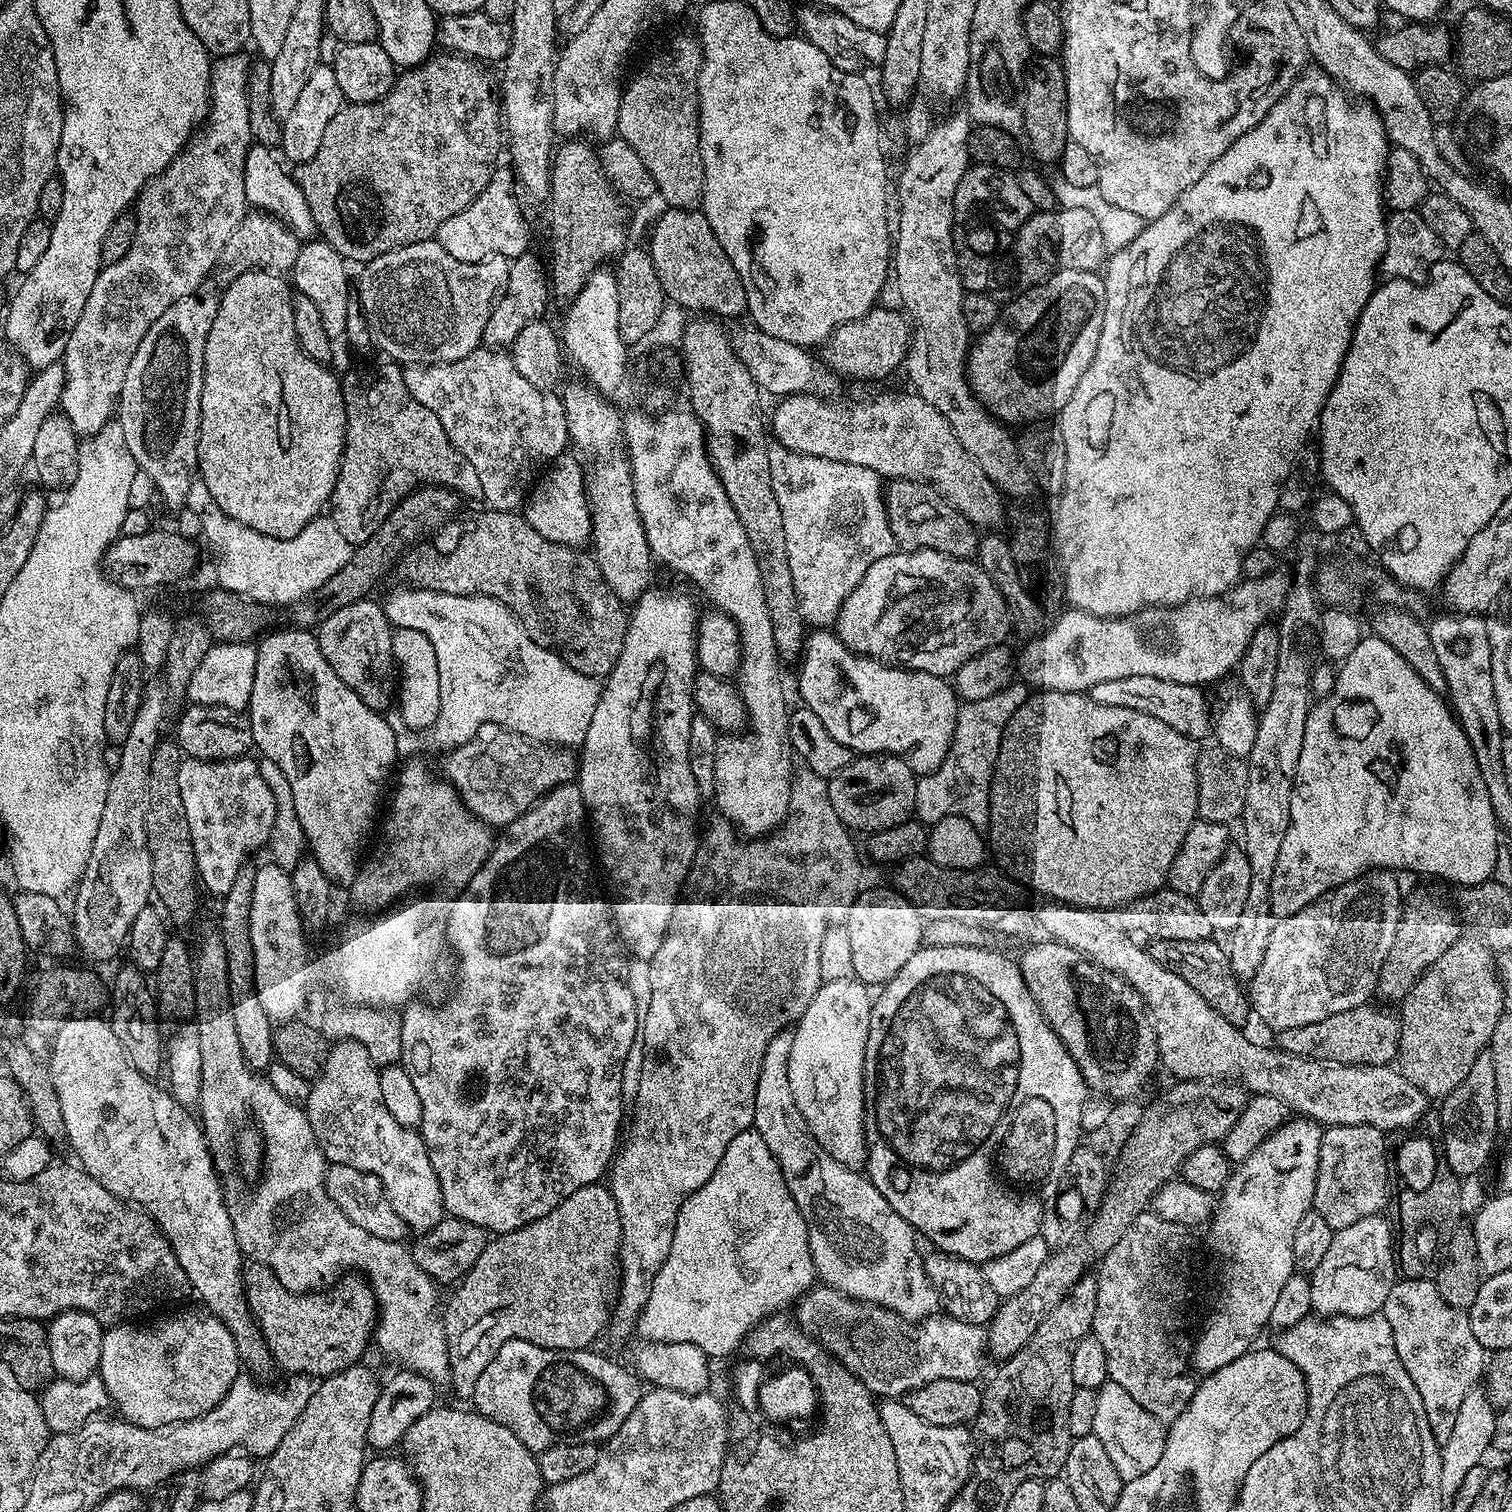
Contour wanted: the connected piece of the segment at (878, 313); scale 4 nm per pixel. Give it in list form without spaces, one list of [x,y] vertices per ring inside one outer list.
[[[877,306],[862,318],[854,318],[838,326],[822,345],[823,363],[845,381],[884,380],[895,368],[897,371],[908,357],[912,325],[907,315],[899,307],[896,308]]]

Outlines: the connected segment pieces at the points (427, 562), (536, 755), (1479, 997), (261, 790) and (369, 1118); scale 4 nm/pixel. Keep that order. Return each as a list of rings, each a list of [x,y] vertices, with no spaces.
[[[483,511],[473,518],[472,525],[461,534],[453,552],[443,556],[432,548],[409,548],[398,561],[398,573],[404,579],[401,581],[414,588],[425,588],[442,594],[479,594],[494,598],[515,614],[535,644],[556,652],[571,668],[582,674],[607,677],[608,671],[618,662],[618,654],[622,654],[629,613],[610,590],[606,578],[602,578],[602,570],[596,565],[595,555],[584,548],[571,548],[550,542],[550,538],[542,538],[542,534],[526,523],[519,511]]]
[[[483,724],[465,744],[457,744],[444,760],[444,772],[449,784],[456,789],[464,805],[473,816],[489,826],[507,826],[527,812],[551,788],[567,784],[577,775],[578,760],[571,751],[560,746],[541,746],[497,724]]]
[[[1472,934],[1461,935],[1460,940],[1454,942],[1454,946],[1450,946],[1450,950],[1446,950],[1446,954],[1442,954],[1442,958],[1438,958],[1438,962],[1434,962],[1434,966],[1430,966],[1430,970],[1426,970],[1426,974],[1422,974],[1422,978],[1418,978],[1418,982],[1414,982],[1414,986],[1405,994],[1402,1003],[1399,1005],[1399,1008],[1401,1008],[1400,1012],[1398,1011],[1398,1019],[1400,1021],[1398,1069],[1410,1083],[1416,1086],[1418,1090],[1424,1092],[1428,1098],[1448,1096],[1454,1090],[1454,1086],[1458,1086],[1458,1082],[1462,1082],[1462,1078],[1466,1078],[1470,1066],[1474,1066],[1474,1058],[1478,1058],[1478,1054],[1487,1049],[1490,1042],[1490,1034],[1494,1034],[1494,1026],[1498,1026],[1498,1018],[1505,1015],[1504,988],[1500,984],[1500,978],[1496,971],[1496,961],[1497,957],[1494,955],[1493,949],[1489,948],[1483,939],[1477,938]]]
[[[251,755],[236,756],[232,760],[199,760],[193,756],[181,759],[178,766],[178,791],[182,793],[182,806],[186,806],[186,822],[190,822],[190,842],[194,842],[194,862],[196,863],[196,875],[205,893],[213,892],[216,898],[223,898],[229,893],[230,886],[234,883],[234,878],[238,878],[238,870],[242,870],[249,863],[248,855],[263,849],[267,845],[270,834],[274,830],[274,794],[270,786],[266,784],[266,778],[262,778],[260,765],[255,759],[251,760]]]
[[[351,1038],[333,1043],[328,1049],[323,1071],[311,1081],[310,1086],[312,1089],[308,1092],[306,1111],[310,1126],[314,1126],[314,1134],[324,1151],[325,1160],[342,1166],[354,1166],[358,1170],[374,1174],[382,1182],[384,1192],[390,1198],[390,1206],[394,1206],[398,1218],[402,1218],[402,1222],[406,1222],[413,1233],[429,1232],[434,1226],[438,1226],[438,1222],[446,1215],[442,1186],[438,1186],[438,1174],[434,1174],[434,1166],[430,1166],[430,1154],[419,1131],[402,1126],[402,1122],[396,1121],[390,1110],[386,1110],[382,1102],[380,1073],[366,1046]]]

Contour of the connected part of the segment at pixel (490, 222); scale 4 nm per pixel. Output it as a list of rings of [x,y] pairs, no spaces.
[[[508,166],[497,167],[492,173],[490,182],[454,218],[446,218],[442,226],[435,234],[435,240],[458,258],[458,262],[478,262],[479,260],[489,260],[491,256],[507,256],[515,258],[522,253],[529,251],[528,245],[528,220],[524,217],[524,212],[520,209],[520,200],[516,197],[518,193],[518,181],[513,169]]]

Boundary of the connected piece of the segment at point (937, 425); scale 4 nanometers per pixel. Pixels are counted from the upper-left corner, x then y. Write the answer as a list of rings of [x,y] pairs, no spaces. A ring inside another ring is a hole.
[[[909,394],[909,396],[876,396],[873,400],[864,400],[861,404],[856,405],[832,403],[836,402],[825,402],[818,396],[783,397],[783,399],[777,403],[780,405],[778,405],[773,412],[771,409],[770,412],[770,432],[774,437],[775,443],[780,444],[784,448],[788,448],[791,452],[797,452],[798,454],[806,454],[814,458],[830,458],[834,462],[850,462],[854,466],[866,466],[866,470],[874,470],[882,478],[917,479],[936,489],[936,491],[943,496],[946,503],[950,506],[954,506],[954,510],[961,512],[971,524],[975,524],[977,529],[980,530],[995,529],[992,527],[994,527],[1003,516],[1005,519],[1005,501],[1002,499],[1000,491],[992,485],[990,478],[986,478],[986,474],[982,474],[982,466],[978,466],[978,462],[974,462],[974,458],[970,458],[970,454],[966,454],[966,450],[962,450],[962,442],[958,442],[958,438],[954,438],[954,430],[950,430],[950,422],[946,422],[946,418],[942,418],[942,414],[938,414],[938,410],[934,410],[934,406],[930,406],[922,397],[915,394]]]

